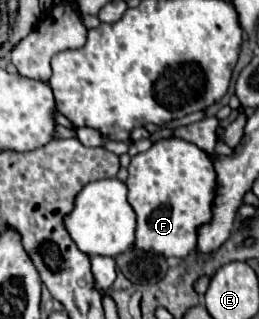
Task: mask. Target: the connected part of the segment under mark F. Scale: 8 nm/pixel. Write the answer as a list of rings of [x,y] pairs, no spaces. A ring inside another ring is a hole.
[[[164,138],[152,144],[150,150],[136,154],[128,166],[128,202],[134,208],[138,216],[138,226],[136,226],[136,246],[146,252],[162,254],[164,258],[176,256],[176,258],[186,258],[196,250],[198,244],[198,228],[206,222],[212,220],[212,204],[216,198],[218,182],[216,182],[216,170],[212,158],[200,150],[196,144],[182,140],[182,138]]]

